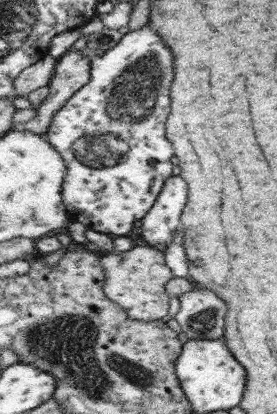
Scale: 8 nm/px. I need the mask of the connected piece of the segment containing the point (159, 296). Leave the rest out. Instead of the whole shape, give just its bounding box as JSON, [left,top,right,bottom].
[102,246,174,322]

